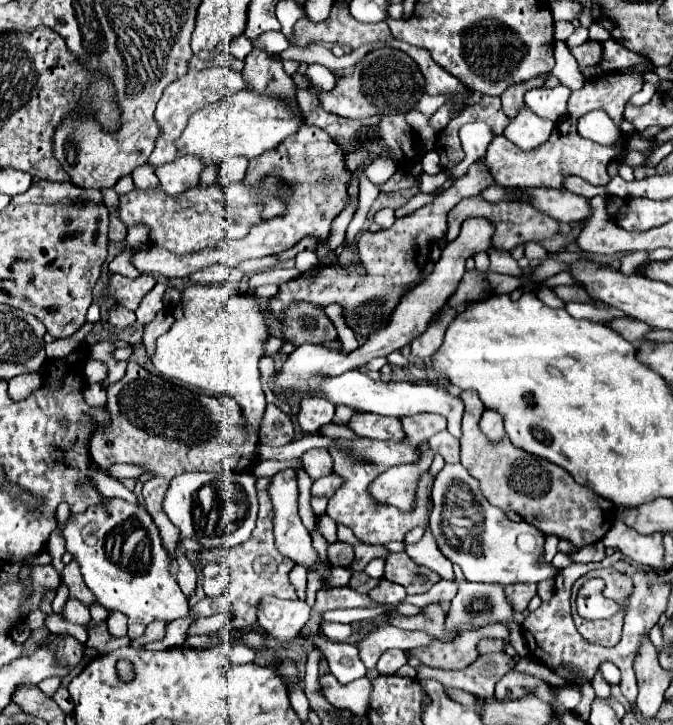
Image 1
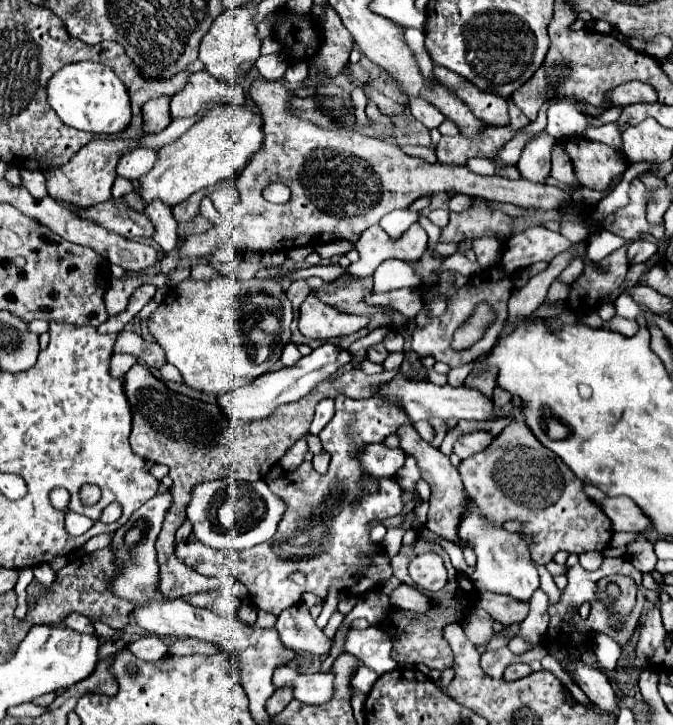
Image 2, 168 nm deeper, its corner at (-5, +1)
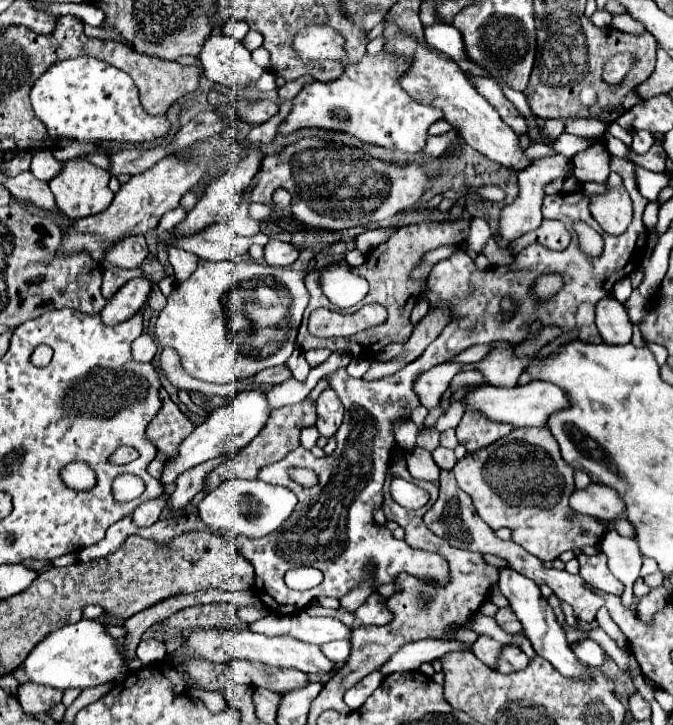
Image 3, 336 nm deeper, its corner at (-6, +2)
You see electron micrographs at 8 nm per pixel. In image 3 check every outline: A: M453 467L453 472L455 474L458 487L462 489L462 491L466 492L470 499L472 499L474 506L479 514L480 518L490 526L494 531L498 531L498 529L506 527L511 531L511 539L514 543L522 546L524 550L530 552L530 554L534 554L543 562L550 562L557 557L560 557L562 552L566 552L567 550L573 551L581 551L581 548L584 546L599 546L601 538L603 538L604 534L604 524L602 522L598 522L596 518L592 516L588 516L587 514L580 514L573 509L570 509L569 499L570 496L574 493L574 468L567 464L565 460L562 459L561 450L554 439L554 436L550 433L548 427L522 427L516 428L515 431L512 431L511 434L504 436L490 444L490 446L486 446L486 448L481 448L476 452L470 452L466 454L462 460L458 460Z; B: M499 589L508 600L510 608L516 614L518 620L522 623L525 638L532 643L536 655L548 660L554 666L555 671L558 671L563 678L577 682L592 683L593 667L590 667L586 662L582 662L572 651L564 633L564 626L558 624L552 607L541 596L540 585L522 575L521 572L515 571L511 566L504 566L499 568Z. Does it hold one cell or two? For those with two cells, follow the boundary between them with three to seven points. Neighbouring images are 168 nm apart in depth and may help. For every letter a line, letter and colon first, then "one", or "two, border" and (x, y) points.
A: one
B: one

